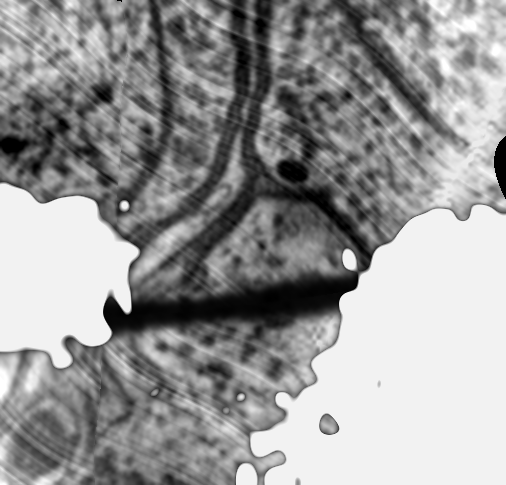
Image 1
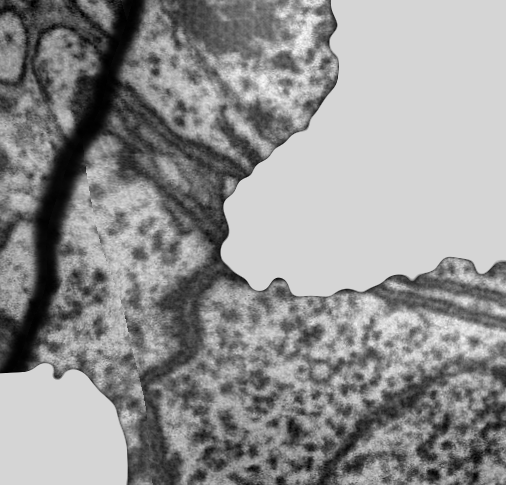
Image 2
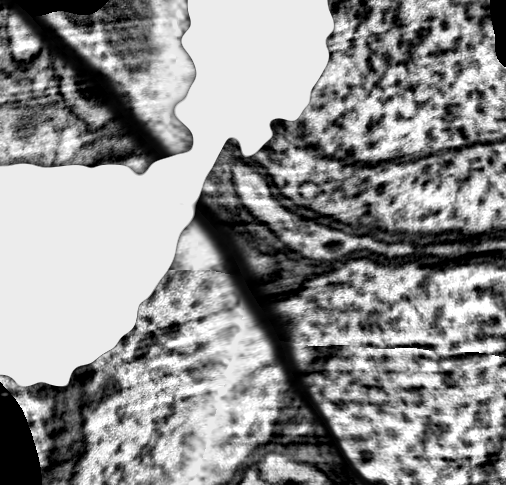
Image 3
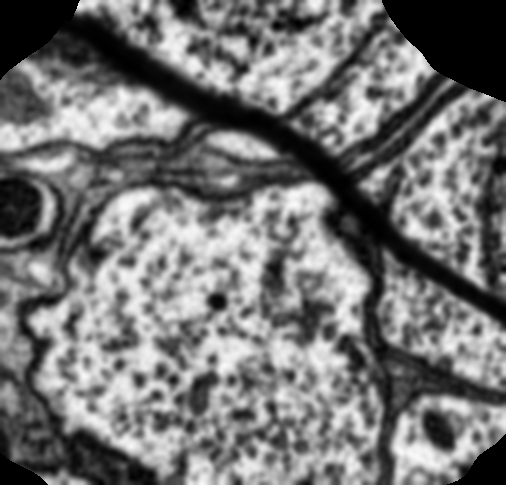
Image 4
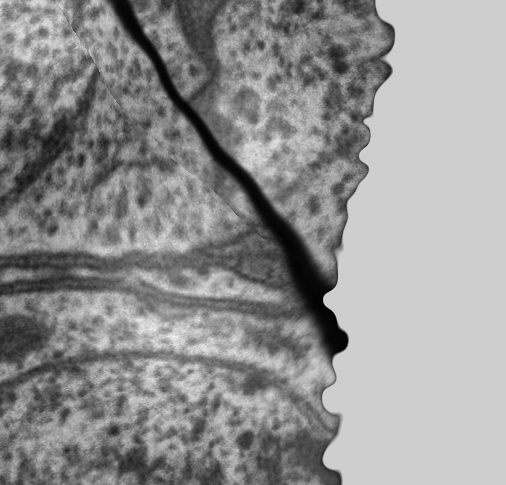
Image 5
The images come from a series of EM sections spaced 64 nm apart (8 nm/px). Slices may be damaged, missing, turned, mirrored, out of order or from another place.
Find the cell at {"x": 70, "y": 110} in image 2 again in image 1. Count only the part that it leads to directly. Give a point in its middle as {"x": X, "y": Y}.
{"x": 30, "y": 459}

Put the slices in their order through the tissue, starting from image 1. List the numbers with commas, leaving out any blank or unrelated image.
1, 4, 3, 2, 5

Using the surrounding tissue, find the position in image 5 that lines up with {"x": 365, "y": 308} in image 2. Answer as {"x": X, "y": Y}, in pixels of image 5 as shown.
{"x": 105, "y": 240}

